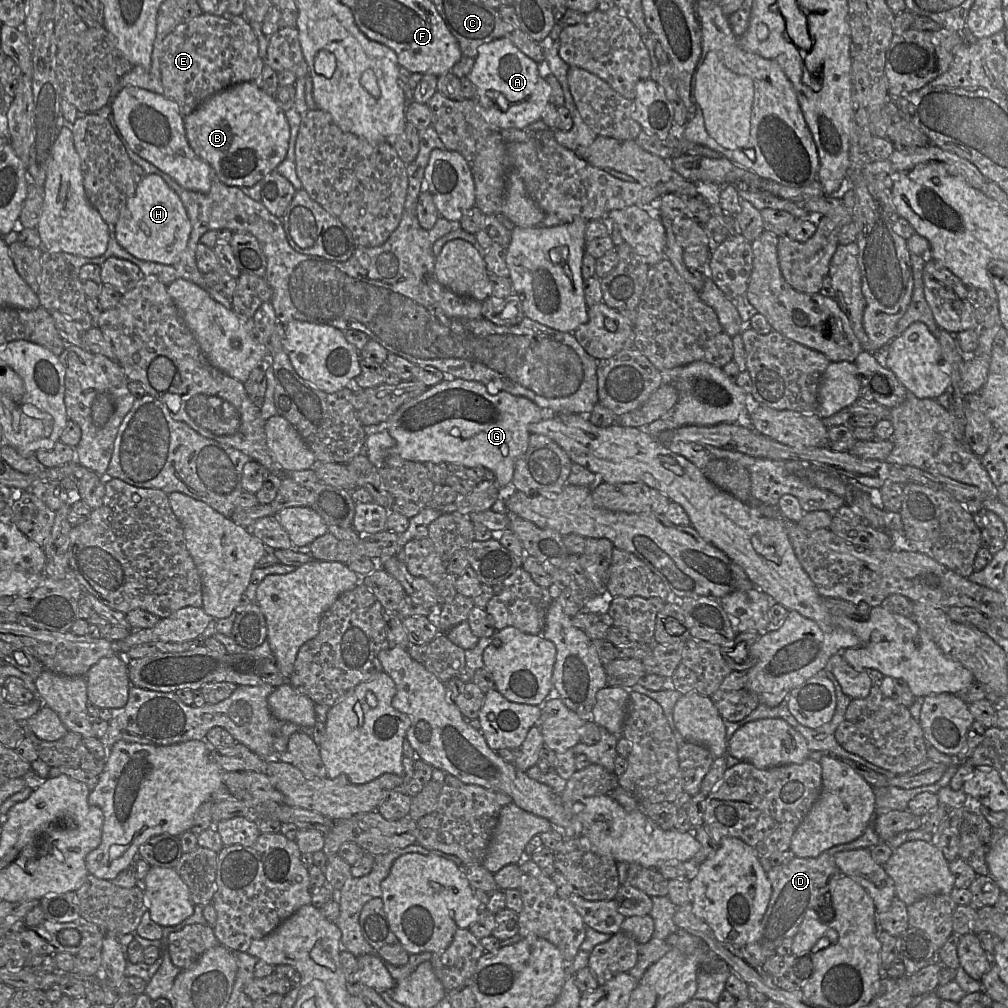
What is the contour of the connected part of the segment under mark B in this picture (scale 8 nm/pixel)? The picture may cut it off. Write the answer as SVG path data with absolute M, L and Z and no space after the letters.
M252 82L239 83L212 95L184 117L184 126L191 148L211 166L215 177L225 185L254 186L274 172L287 156L290 126L286 119L286 112L271 95Z

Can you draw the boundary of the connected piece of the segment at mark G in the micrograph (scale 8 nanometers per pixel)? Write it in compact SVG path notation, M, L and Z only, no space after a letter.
M446 376L445 380L436 384L435 386L429 387L425 390L424 393L417 396L416 398L406 402L402 406L400 406L397 411L392 414L385 422L379 424L375 427L365 427L368 429L373 428L384 428L390 434L390 436L395 440L395 446L389 449L387 456L397 456L404 460L409 460L413 462L420 463L454 463L462 465L466 468L473 467L484 467L488 470L491 470L495 473L496 483L500 489L510 488L511 481L514 475L515 465L519 457L521 457L528 449L529 445L529 425L532 423L537 423L542 419L546 418L547 411L541 409L537 404L526 397L516 396L506 391L499 391L496 394L491 394L487 387L476 381L468 381L463 379L457 379L455 377Z

